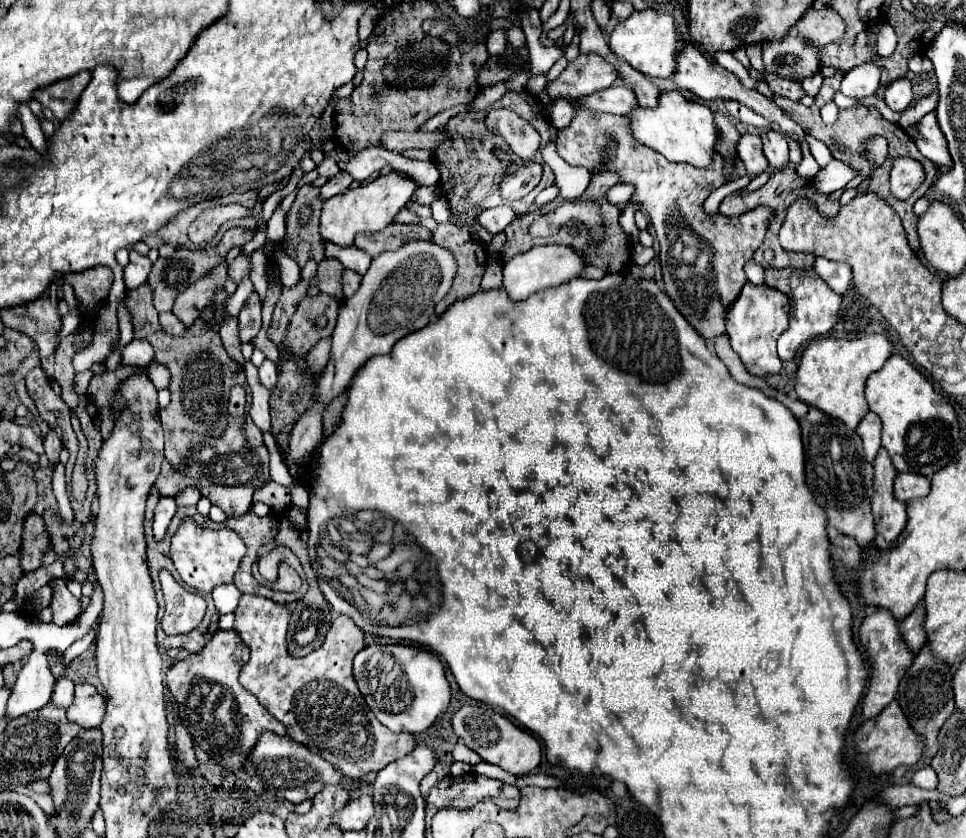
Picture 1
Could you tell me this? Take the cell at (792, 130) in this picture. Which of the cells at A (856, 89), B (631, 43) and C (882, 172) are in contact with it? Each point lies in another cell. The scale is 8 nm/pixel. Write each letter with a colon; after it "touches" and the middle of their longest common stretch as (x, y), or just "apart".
A: apart
B: touches (677, 59)
C: touches (789, 115)

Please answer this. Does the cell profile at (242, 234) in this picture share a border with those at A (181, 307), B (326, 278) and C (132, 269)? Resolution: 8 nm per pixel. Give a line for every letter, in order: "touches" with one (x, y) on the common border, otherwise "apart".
A: touches (193, 283)
B: apart
C: touches (149, 272)

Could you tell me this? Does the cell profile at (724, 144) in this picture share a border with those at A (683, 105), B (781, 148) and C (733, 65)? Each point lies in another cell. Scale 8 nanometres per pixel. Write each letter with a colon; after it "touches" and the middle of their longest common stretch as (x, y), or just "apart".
A: touches (718, 131)
B: apart
C: apart

